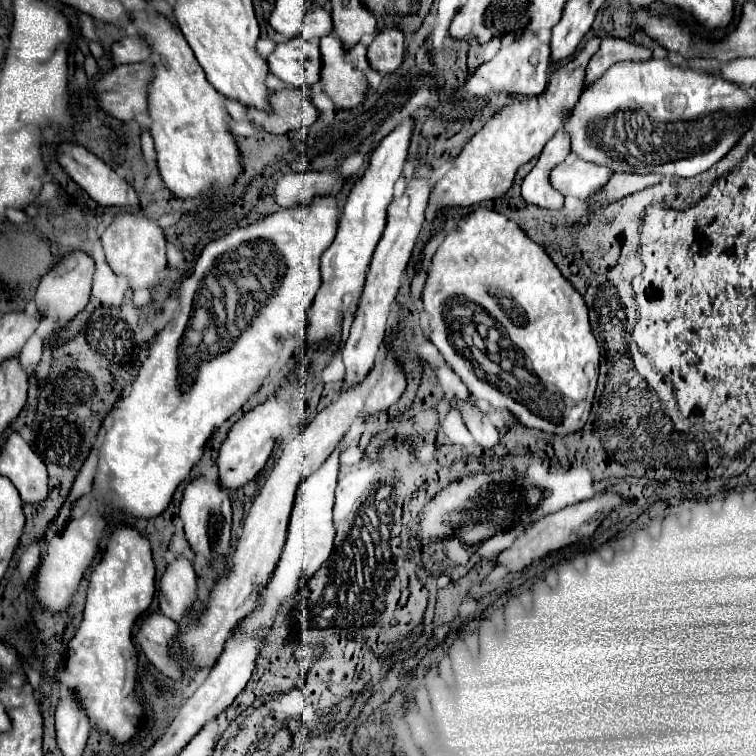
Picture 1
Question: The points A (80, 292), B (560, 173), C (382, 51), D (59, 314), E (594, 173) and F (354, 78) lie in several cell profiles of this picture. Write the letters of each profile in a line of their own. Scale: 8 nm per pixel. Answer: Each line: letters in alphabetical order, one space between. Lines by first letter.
A D
B E
C
F

